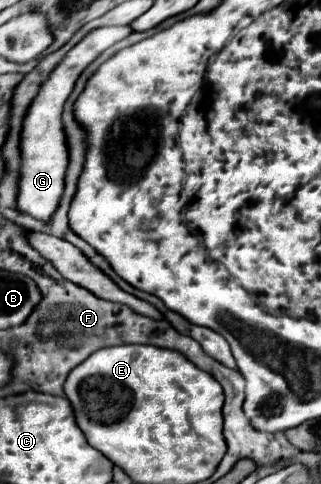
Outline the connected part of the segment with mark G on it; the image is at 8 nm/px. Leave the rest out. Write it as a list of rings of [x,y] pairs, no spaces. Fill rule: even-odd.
[[[106,26],[92,30],[86,34],[72,50],[66,52],[62,62],[50,72],[50,78],[42,82],[38,94],[34,96],[34,102],[30,104],[30,110],[26,112],[26,118],[22,120],[22,162],[20,162],[20,180],[18,180],[18,208],[38,220],[50,220],[54,210],[58,208],[60,196],[64,192],[64,174],[68,166],[68,146],[66,146],[66,134],[62,130],[62,106],[66,98],[70,96],[74,82],[82,74],[82,70],[108,46],[120,42],[130,34],[130,26]]]

